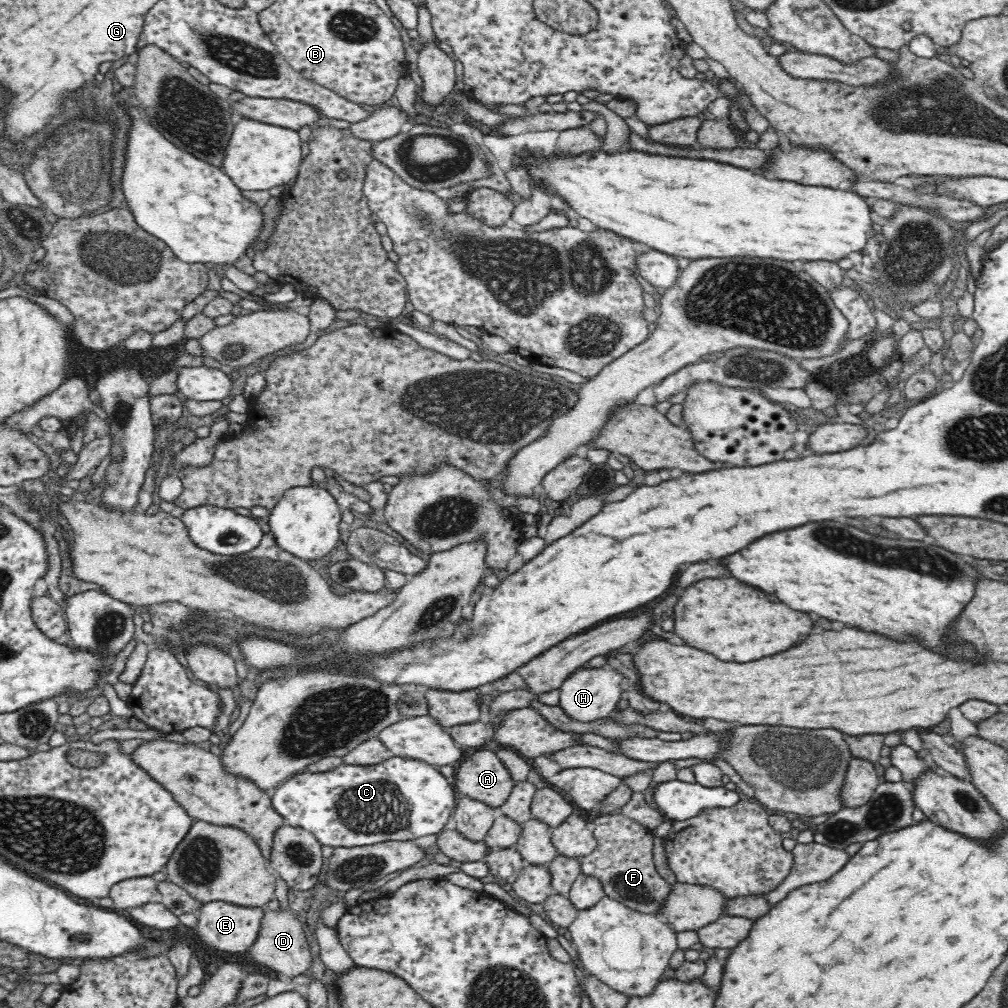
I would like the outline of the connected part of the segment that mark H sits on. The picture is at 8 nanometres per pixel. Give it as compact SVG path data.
M584 664L576 668L560 686L559 705L573 718L580 722L590 722L608 717L617 708L622 686L620 682L625 676L611 664L600 667L586 667Z

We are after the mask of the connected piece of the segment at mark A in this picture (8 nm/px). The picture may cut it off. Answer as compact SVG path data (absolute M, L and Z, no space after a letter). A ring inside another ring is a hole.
M490 750L475 751L467 760L464 760L456 772L455 788L458 792L468 795L474 800L479 800L484 804L492 805L496 810L508 800L512 792L515 780L511 772L504 765L499 756Z

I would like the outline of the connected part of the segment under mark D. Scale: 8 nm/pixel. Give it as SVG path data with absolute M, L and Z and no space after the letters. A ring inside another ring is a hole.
M266 909L258 938L249 948L254 962L272 969L279 976L296 977L309 972L314 964L311 946L304 934L303 924L290 910L274 911Z

